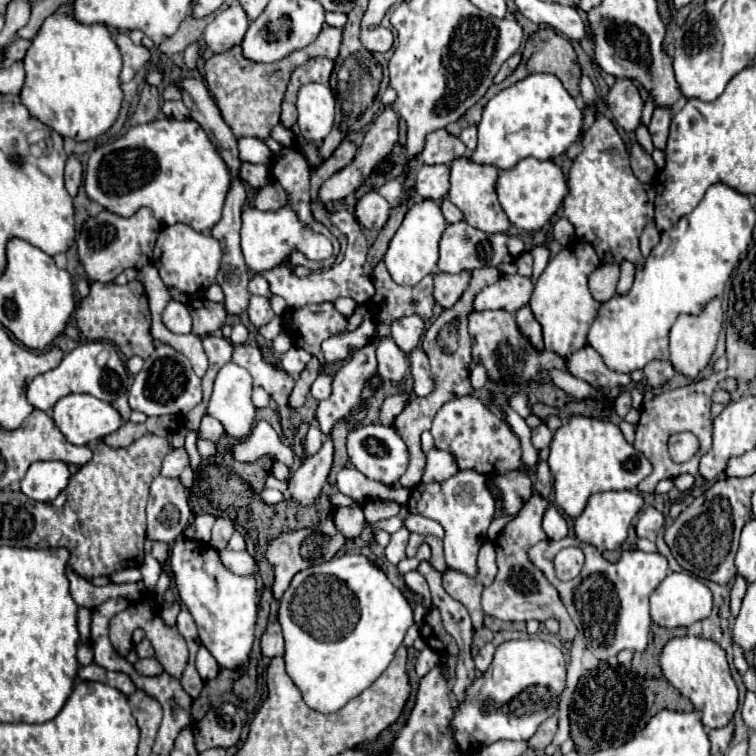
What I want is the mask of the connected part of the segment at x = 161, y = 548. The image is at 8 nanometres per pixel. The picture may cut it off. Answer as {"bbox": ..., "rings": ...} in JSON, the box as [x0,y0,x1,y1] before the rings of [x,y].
{"bbox":[151,541,170,566],"rings":[[[160,541],[153,542],[152,550],[151,550],[152,556],[156,560],[158,560],[162,566],[168,560],[169,552],[170,552],[170,547],[168,544]]]}

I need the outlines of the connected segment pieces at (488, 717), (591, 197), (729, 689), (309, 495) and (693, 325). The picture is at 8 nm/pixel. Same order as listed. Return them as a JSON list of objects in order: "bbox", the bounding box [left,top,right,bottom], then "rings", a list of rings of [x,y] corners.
[{"bbox":[449,639,565,755],"rings":[[[513,639],[501,643],[489,669],[473,681],[465,693],[465,701],[455,707],[449,729],[459,753],[473,755],[501,739],[529,741],[537,727],[557,711],[563,685],[565,655],[553,643],[541,639]]]},{"bbox":[563,115,655,265],"rings":[[[599,115],[585,133],[583,151],[571,165],[567,187],[569,193],[563,199],[563,215],[573,223],[577,239],[591,243],[603,263],[629,259],[631,263],[641,265],[639,235],[647,221],[653,219],[655,191],[633,175],[627,147],[607,115]]]},{"bbox":[661,635,737,727],"rings":[[[695,635],[671,639],[663,647],[661,669],[665,679],[689,697],[695,709],[701,711],[701,721],[705,727],[725,727],[733,719],[733,713],[737,711],[737,685],[731,677],[727,655],[715,641]]]},{"bbox":[285,437,333,505],"rings":[[[327,437],[319,453],[315,457],[307,457],[303,465],[291,475],[285,499],[291,499],[299,505],[311,505],[319,497],[323,485],[327,483],[331,465],[333,465],[333,441],[331,437]]]},{"bbox":[669,297,723,379],"rings":[[[717,297],[711,299],[699,315],[679,315],[677,317],[675,325],[671,327],[669,341],[671,341],[671,363],[675,365],[679,373],[691,379],[697,379],[699,371],[709,363],[715,351],[721,325],[723,325],[723,311],[721,311],[721,301]]]}]

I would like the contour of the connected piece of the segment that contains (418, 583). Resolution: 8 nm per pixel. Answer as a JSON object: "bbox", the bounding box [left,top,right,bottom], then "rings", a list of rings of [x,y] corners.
{"bbox":[403,571,431,605],"rings":[[[409,571],[409,573],[405,573],[403,579],[405,579],[405,585],[409,589],[413,589],[413,591],[417,591],[417,593],[421,593],[425,597],[425,603],[427,605],[431,603],[431,597],[427,593],[427,581],[425,581],[425,577],[419,571]]]}

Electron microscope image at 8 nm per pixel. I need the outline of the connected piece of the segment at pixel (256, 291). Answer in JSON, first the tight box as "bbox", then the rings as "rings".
{"bbox":[249,275,271,297],"rings":[[[253,275],[251,281],[249,281],[249,293],[251,295],[261,295],[261,297],[271,297],[271,291],[269,291],[269,285],[267,281],[261,277],[261,275]]]}

